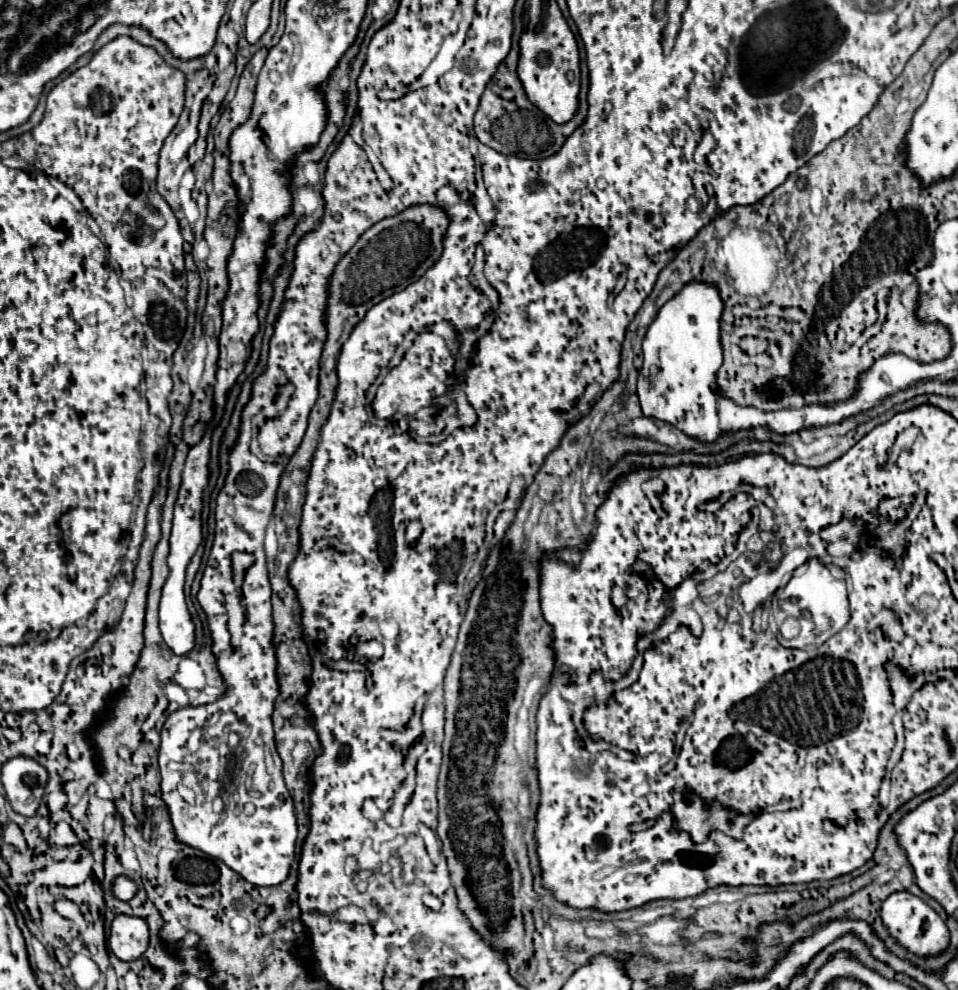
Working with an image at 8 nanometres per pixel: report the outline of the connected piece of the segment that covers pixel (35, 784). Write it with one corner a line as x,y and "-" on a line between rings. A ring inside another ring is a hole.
19,755
3,763
1,767
1,781
5,789
5,797
15,813
33,817
45,785
47,785
47,769
31,757

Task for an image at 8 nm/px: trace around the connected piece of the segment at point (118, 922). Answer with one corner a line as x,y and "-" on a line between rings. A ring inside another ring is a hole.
117,915
111,923
111,935
109,935
109,949
121,959
121,961
133,961
143,955
147,949
149,935
147,935
147,923
139,917
131,915

